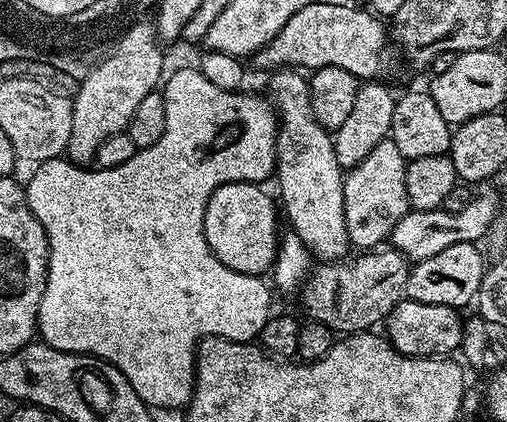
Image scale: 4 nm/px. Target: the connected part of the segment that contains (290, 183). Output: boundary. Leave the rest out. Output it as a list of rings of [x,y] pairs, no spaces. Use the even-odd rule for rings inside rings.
[[[276,71],[271,74],[272,94],[270,100],[276,110],[278,128],[276,130],[276,172],[274,181],[280,184],[278,201],[282,206],[283,216],[290,224],[291,232],[302,239],[313,258],[324,263],[331,263],[349,256],[350,242],[346,231],[346,215],[344,214],[344,179],[345,170],[340,168],[334,155],[333,134],[324,129],[314,119],[312,96],[308,90],[309,78],[300,71]]]

